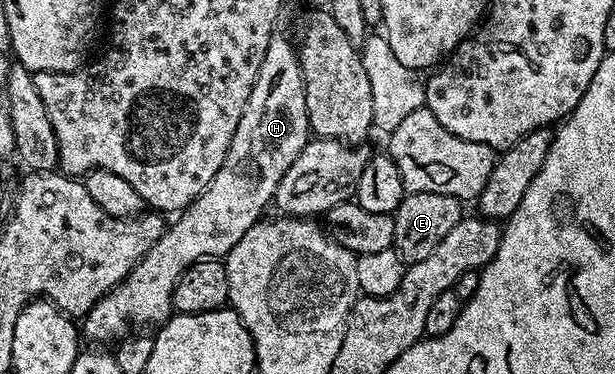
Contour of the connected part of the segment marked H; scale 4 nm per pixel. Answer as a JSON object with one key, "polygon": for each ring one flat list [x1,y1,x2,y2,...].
{"polygon":[[275,35,267,47,267,55,263,55,263,67,259,67,259,75,255,79,255,87,251,87,251,95,247,99,247,107,243,111,243,119,239,119,239,127,235,127,235,135,231,139,231,147,227,147,227,159,223,159,223,167,207,183,207,187,186,209,176,214,177,222,170,224,165,233,147,251,147,255,136,267,122,279,109,293,104,293,91,307,91,311,83,318,83,337,89,343,120,343,126,337,136,334,144,325,160,327,169,320,174,312,173,292,181,278,181,272,191,267,196,261,221,259,225,254,251,231,256,221,266,216,265,208,274,204,277,188,287,175,287,167,299,159,303,147,311,139,309,116,307,115,307,99,305,98,305,80,301,74,301,64,297,58,297,45,289,42,281,35]]}

